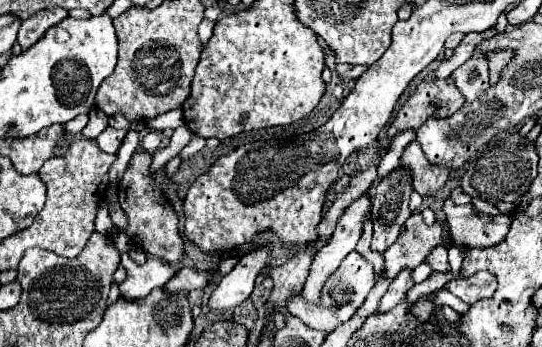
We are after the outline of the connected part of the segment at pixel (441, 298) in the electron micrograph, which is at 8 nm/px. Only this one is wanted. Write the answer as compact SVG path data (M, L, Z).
M439 289L439 291L435 291L435 293L429 293L427 299L433 301L437 307L439 307L439 305L449 305L449 307L453 307L457 313L465 313L465 311L467 311L467 305L465 305L459 297L455 297L453 293L449 293L447 289Z

